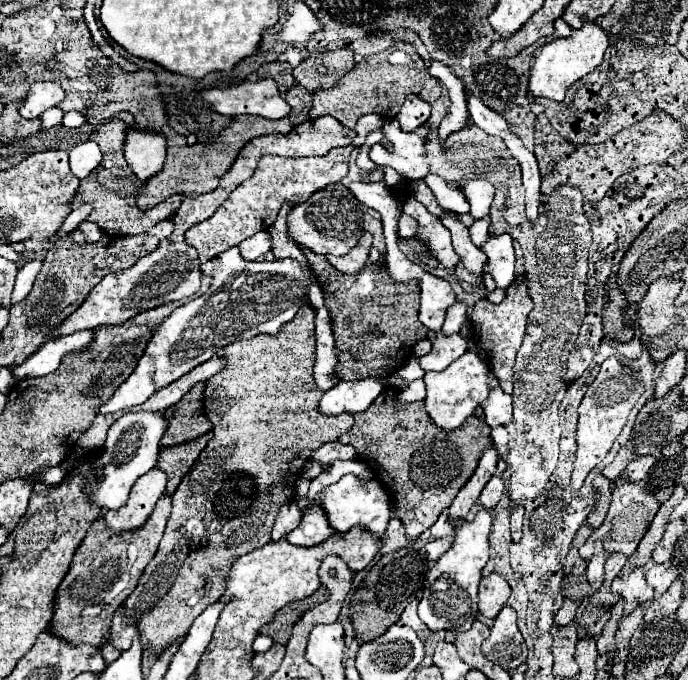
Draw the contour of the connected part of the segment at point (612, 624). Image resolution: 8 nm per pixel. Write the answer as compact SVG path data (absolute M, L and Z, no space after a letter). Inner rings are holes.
M612 617L612 619L604 625L604 631L602 631L600 639L596 641L596 643L598 643L600 655L604 655L604 653L614 653L614 651L616 651L616 629L618 629L618 619L620 619L620 617Z

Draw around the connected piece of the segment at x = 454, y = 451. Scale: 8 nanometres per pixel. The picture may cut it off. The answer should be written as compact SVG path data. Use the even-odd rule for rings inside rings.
M386 387L370 409L356 413L354 419L356 425L338 441L356 447L360 457L366 459L380 485L392 497L394 515L402 519L410 539L432 527L440 513L452 505L456 493L476 471L484 449L492 443L492 429L476 415L468 417L460 429L440 429L428 417L424 401L398 407L394 387Z

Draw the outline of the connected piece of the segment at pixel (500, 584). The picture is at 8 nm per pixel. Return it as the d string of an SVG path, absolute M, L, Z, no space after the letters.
M498 573L482 577L478 591L480 599L478 607L484 617L496 617L504 609L508 597L510 597L510 585L506 583L504 577L500 577Z

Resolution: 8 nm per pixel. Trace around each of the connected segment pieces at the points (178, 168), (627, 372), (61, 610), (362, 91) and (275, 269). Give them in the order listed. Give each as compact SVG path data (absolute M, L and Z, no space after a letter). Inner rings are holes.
M240 115L234 117L232 123L228 127L222 129L220 137L216 141L208 141L208 143L196 143L196 145L188 145L186 137L176 133L170 125L164 125L162 135L168 141L168 155L166 155L166 165L164 165L164 173L160 173L158 177L154 177L152 181L144 183L140 197L136 199L136 207L140 211L144 209L152 209L158 203L166 201L170 195L180 193L184 197L198 197L202 193L210 193L218 187L218 181L222 179L222 175L230 169L230 165L234 163L234 159L238 157L240 149L254 137L260 135L272 135L272 133L288 133L292 129L290 119L280 119L280 121L268 121L264 117L254 117L254 115Z
M608 357L598 377L588 387L580 407L578 407L578 453L576 463L572 471L572 489L580 489L584 485L586 475L608 455L612 449L616 437L620 435L622 427L626 425L628 413L634 409L642 393L646 391L644 383L638 379L638 371L630 369L628 365L622 365L616 357Z
M164 493L158 499L152 515L146 519L144 527L124 531L124 533L114 533L106 527L104 519L96 519L88 529L80 549L76 551L70 571L66 573L56 593L54 617L48 631L66 639L72 645L90 643L102 647L110 631L114 611L134 591L140 575L144 573L146 565L150 563L150 559L158 549L170 511L172 511L172 497Z
M396 43L390 49L356 63L356 67L334 87L316 91L310 117L316 119L322 115L332 115L346 127L354 127L356 121L366 113L376 113L382 119L394 119L406 97L412 93L428 103L434 103L440 97L440 81L428 73L424 59L416 53L414 45Z
M238 247L228 249L228 253L222 253L216 261L202 263L200 269L202 273L212 275L212 287L198 299L178 307L156 327L156 333L152 335L152 341L148 343L134 373L104 405L98 407L98 413L106 415L142 405L156 391L174 383L234 341L250 339L260 333L276 335L278 329L292 321L298 309L308 301L308 285L314 279L314 271L294 259L272 263L244 261Z

